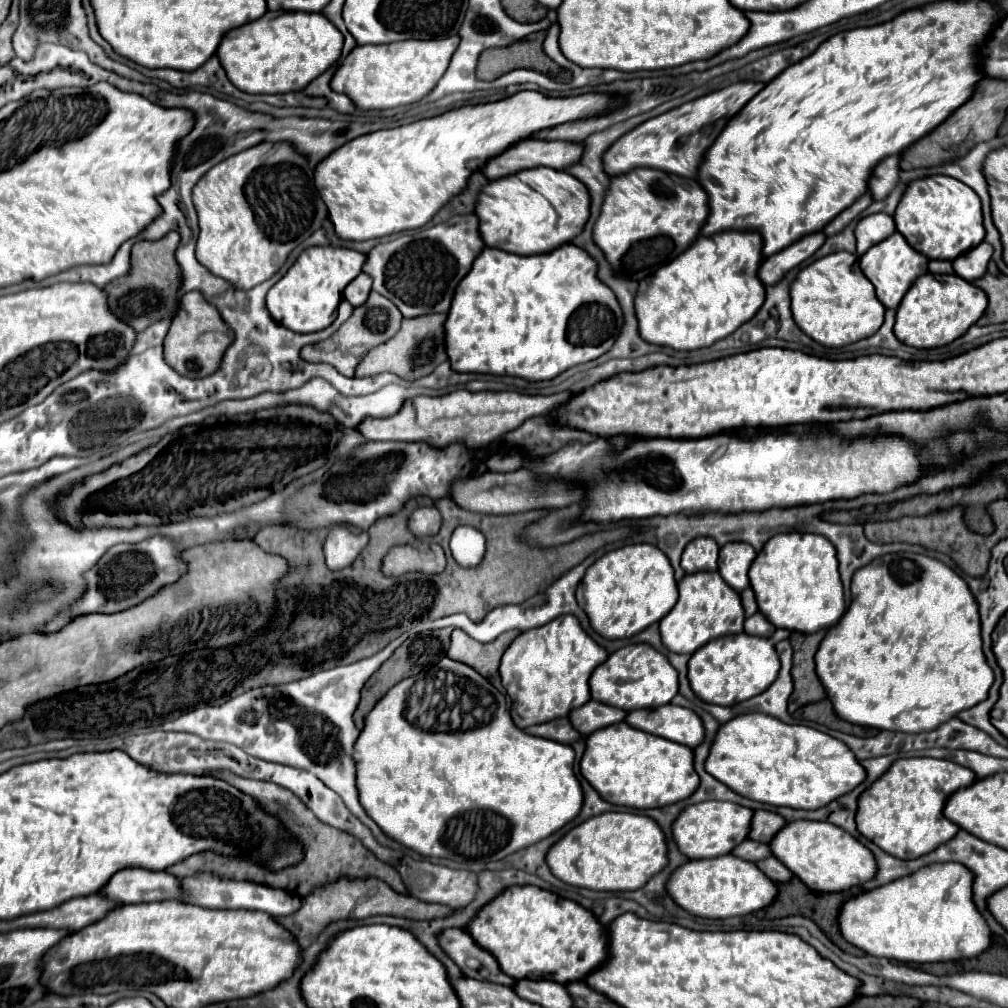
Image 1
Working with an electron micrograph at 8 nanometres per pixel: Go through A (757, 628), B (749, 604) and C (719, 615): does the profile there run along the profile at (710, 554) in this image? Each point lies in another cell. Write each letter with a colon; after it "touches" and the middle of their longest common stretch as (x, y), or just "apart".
A: apart
B: apart
C: touches (701, 571)

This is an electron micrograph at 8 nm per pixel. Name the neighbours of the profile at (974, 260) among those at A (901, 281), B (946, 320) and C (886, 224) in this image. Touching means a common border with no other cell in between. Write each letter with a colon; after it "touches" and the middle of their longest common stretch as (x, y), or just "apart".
A: apart
B: touches (962, 277)
C: apart

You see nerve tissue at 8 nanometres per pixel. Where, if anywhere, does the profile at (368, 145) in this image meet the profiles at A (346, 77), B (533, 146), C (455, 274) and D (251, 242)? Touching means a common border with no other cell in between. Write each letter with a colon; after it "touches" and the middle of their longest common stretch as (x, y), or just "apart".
A: apart
B: touches (502, 151)
C: touches (403, 232)
D: touches (319, 192)

